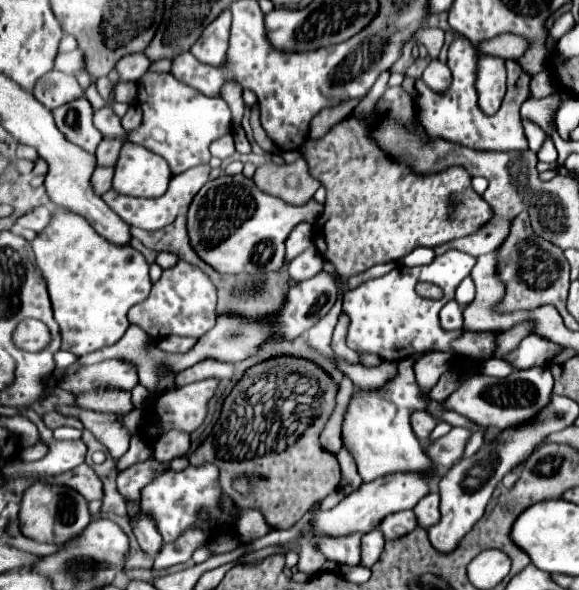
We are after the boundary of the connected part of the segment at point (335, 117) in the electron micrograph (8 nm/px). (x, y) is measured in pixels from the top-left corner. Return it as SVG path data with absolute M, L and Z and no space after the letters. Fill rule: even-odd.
M350 99L350 101L344 101L344 103L336 105L336 107L322 109L310 123L310 137L326 135L326 131L330 131L330 127L340 123L342 119L346 119L358 103L360 103L360 99Z

